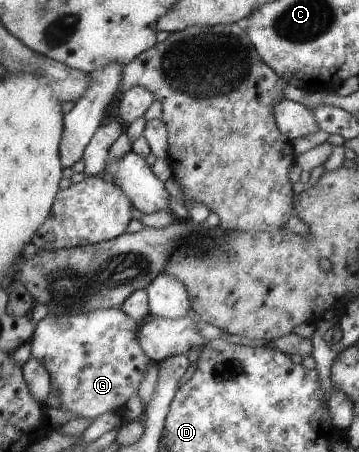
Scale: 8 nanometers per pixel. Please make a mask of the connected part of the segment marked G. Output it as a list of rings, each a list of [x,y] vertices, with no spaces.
[[[118,306],[96,309],[88,313],[72,313],[72,315],[54,315],[46,313],[35,323],[30,341],[29,357],[42,361],[48,371],[50,387],[55,391],[60,411],[69,412],[71,419],[96,419],[102,413],[121,411],[130,397],[136,397],[138,385],[142,381],[142,371],[148,363],[148,355],[142,353],[136,331],[140,323],[128,317]]]

